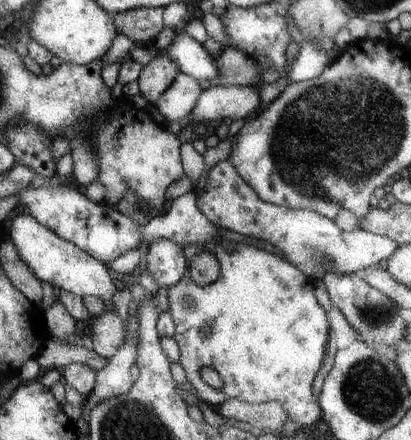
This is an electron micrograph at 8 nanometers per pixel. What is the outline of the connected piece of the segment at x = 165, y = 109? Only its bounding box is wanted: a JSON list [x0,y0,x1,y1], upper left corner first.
[154,72,202,122]

